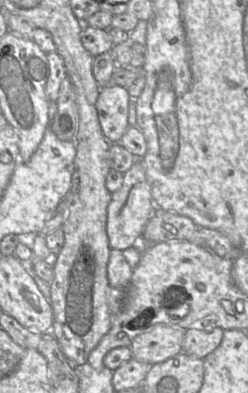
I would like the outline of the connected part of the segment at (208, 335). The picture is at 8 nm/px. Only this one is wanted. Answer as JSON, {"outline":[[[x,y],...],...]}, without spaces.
{"outline":[[[205,326],[186,329],[182,342],[182,352],[195,358],[204,359],[221,344],[225,330],[218,326],[214,327],[211,332],[207,332],[204,328]]]}

